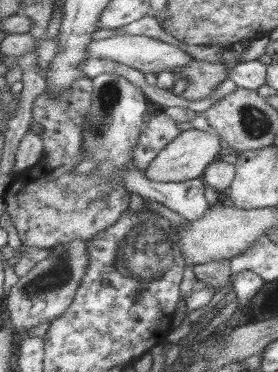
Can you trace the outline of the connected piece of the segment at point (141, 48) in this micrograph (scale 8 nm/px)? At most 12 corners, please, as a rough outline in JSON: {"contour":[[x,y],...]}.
{"contour":[[145,35],[90,41],[88,57],[144,74],[178,73],[195,60],[176,45]]}

